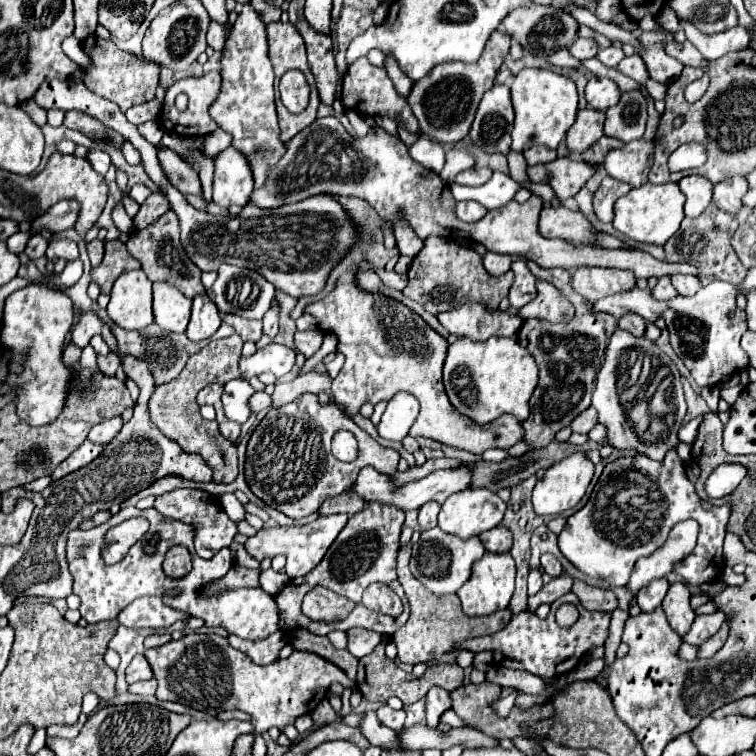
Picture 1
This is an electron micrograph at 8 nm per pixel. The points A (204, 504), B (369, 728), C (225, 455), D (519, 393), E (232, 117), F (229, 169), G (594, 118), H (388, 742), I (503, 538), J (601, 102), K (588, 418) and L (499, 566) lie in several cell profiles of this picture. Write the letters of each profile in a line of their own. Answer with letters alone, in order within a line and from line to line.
A
B H
C
D
E
F
G
I
J
K
L

